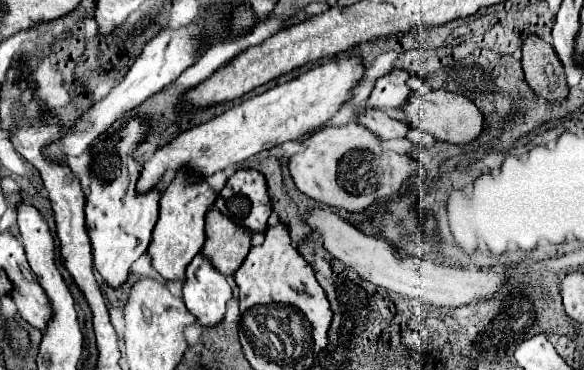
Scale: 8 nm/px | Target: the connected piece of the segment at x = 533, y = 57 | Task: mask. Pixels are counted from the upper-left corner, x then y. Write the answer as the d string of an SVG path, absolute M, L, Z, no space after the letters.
M532 35L522 45L522 69L530 89L550 103L564 101L568 97L568 85L562 61L554 53L554 47Z

